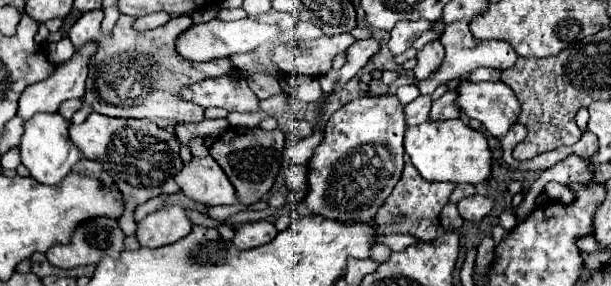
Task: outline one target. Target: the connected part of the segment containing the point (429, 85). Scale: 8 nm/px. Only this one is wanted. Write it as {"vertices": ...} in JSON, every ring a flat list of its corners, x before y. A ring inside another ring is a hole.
{"vertices":[[456,20,452,24,446,24,444,28,444,48,446,48,446,56,440,64,440,68,426,80,418,82,418,88,422,94,432,94,440,84,446,84,450,80,460,80,464,74,470,74,476,68,496,68,496,70,506,70,510,66,516,64,518,54,506,44,506,42,498,42,498,40,476,40,468,28,468,20]]}

